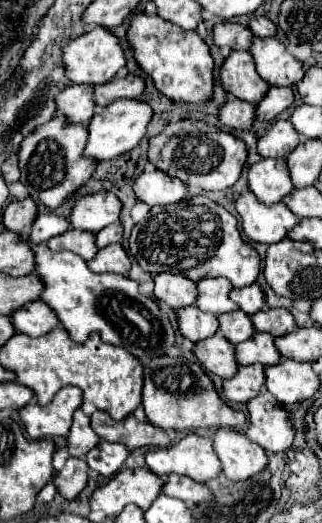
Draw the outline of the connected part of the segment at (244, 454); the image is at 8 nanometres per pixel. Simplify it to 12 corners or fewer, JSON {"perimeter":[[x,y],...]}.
{"perimeter":[[220,428],[212,440],[230,482],[268,468],[266,452],[242,432]]}

